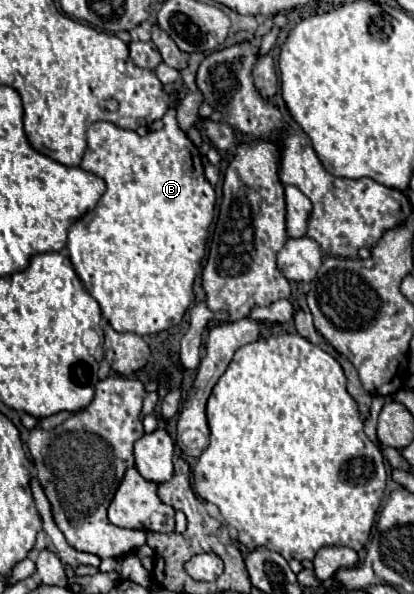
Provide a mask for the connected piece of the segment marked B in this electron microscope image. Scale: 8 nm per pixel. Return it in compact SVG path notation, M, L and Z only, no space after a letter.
M170 82L162 86L166 94L174 96L164 114L164 128L138 136L132 130L120 130L110 122L94 122L88 128L88 146L80 168L102 178L106 192L94 210L86 212L68 232L68 250L72 266L82 280L86 292L100 304L102 316L116 332L156 334L180 324L184 312L194 300L194 280L202 270L206 252L208 228L214 218L216 194L204 178L198 148L176 124L176 104L184 98L184 86Z

